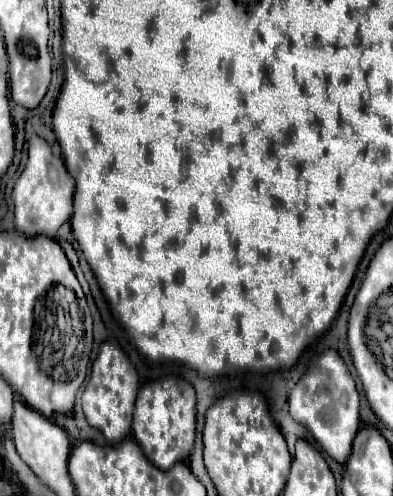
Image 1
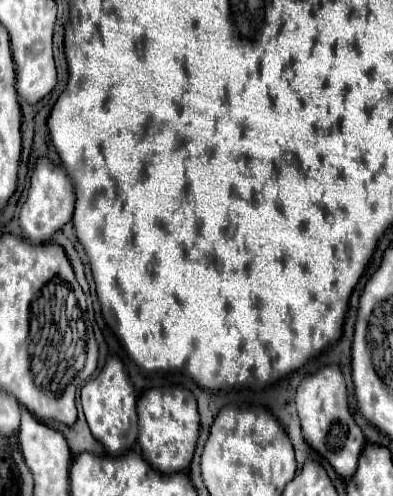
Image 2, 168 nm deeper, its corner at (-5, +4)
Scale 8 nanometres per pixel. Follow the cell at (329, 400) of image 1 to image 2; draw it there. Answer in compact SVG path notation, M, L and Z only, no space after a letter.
M331 363L307 375L297 387L295 405L297 405L297 415L301 421L305 441L335 467L339 477L349 479L357 469L357 459L365 445L365 435L351 415L347 383L345 383L341 367Z

